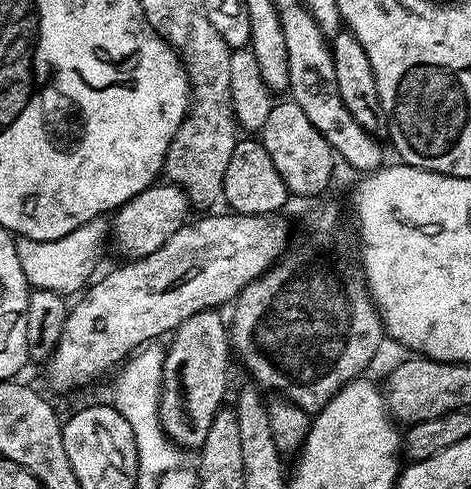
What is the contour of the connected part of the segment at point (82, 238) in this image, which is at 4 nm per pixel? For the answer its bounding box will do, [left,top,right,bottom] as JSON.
[16,219,109,294]

